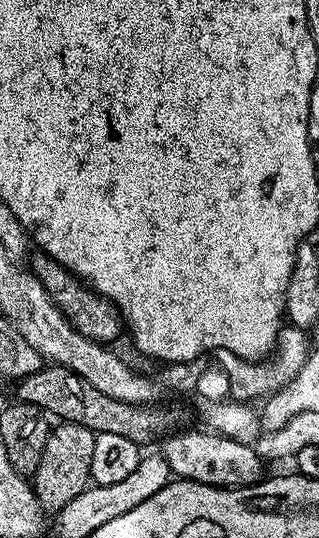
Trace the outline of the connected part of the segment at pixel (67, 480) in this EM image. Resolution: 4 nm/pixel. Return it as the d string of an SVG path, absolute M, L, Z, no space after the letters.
M60 422L49 431L46 450L42 450L42 462L34 477L34 491L37 501L45 513L55 514L72 498L82 494L92 479L92 455L96 433L86 426Z

